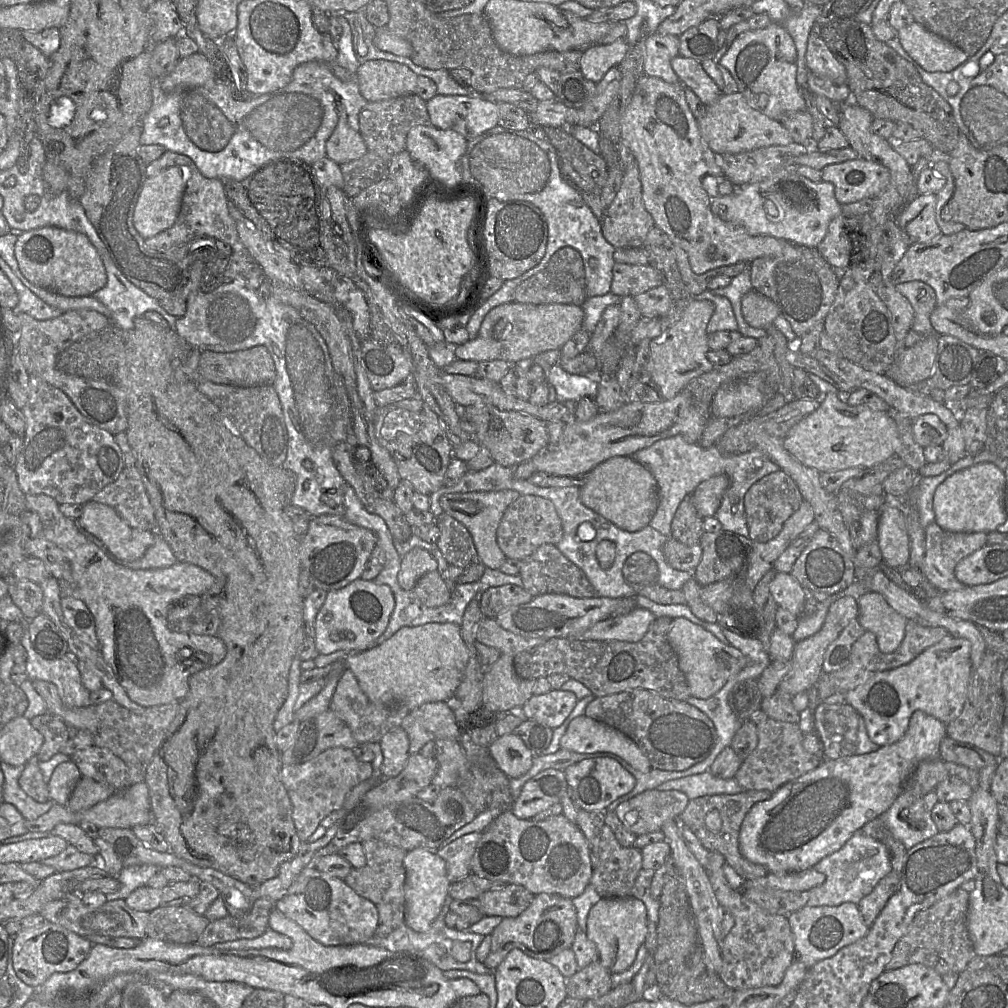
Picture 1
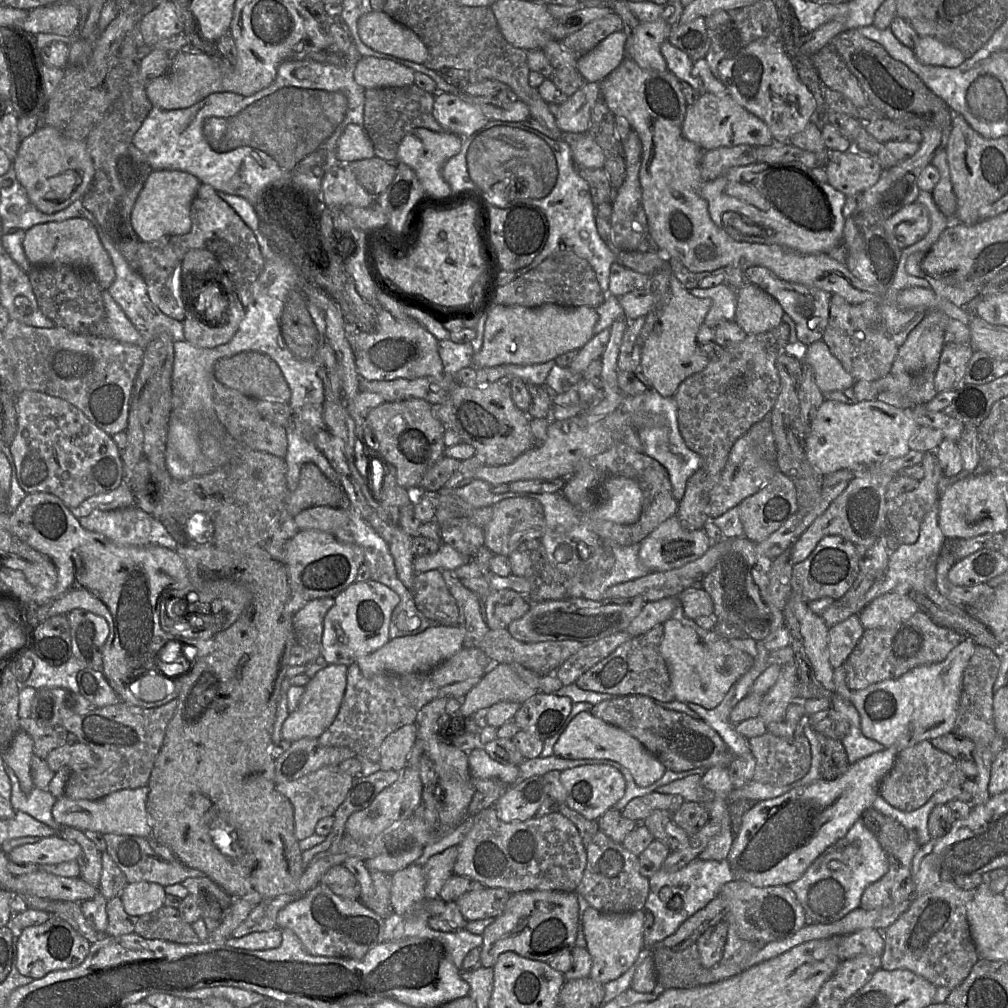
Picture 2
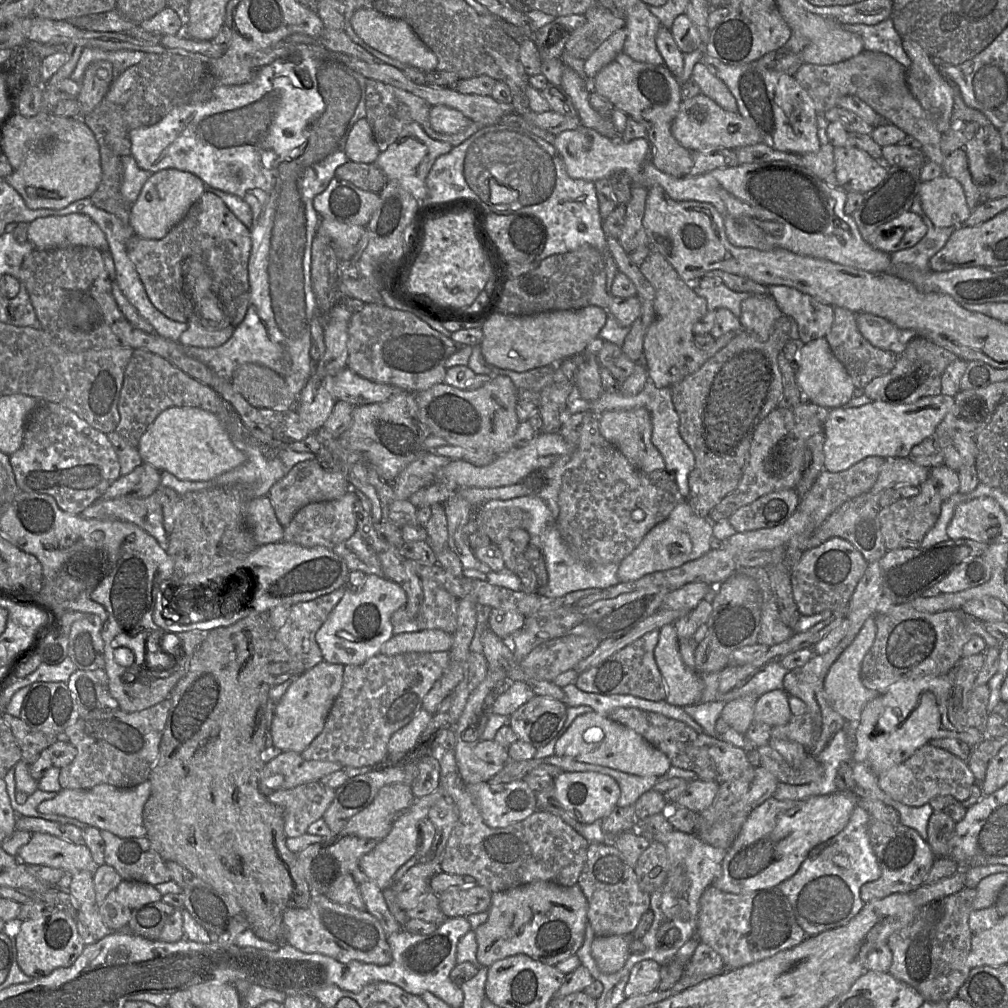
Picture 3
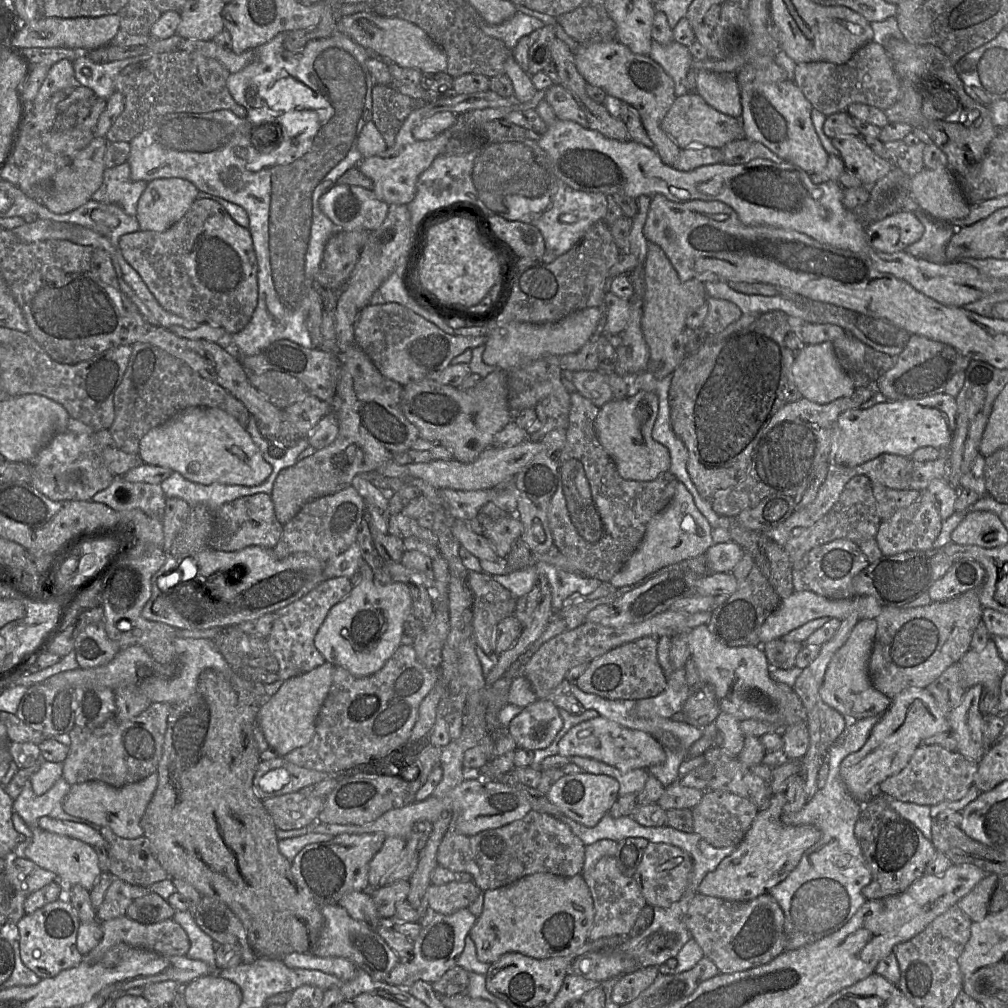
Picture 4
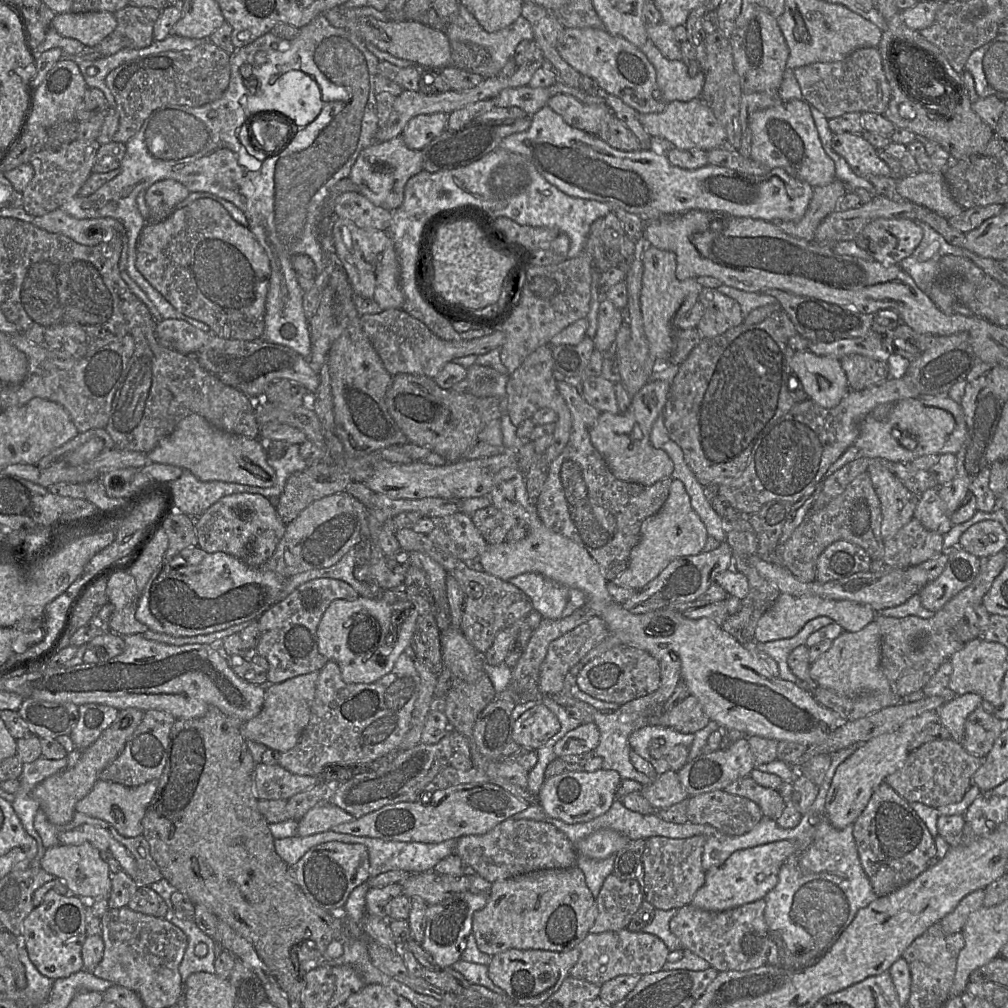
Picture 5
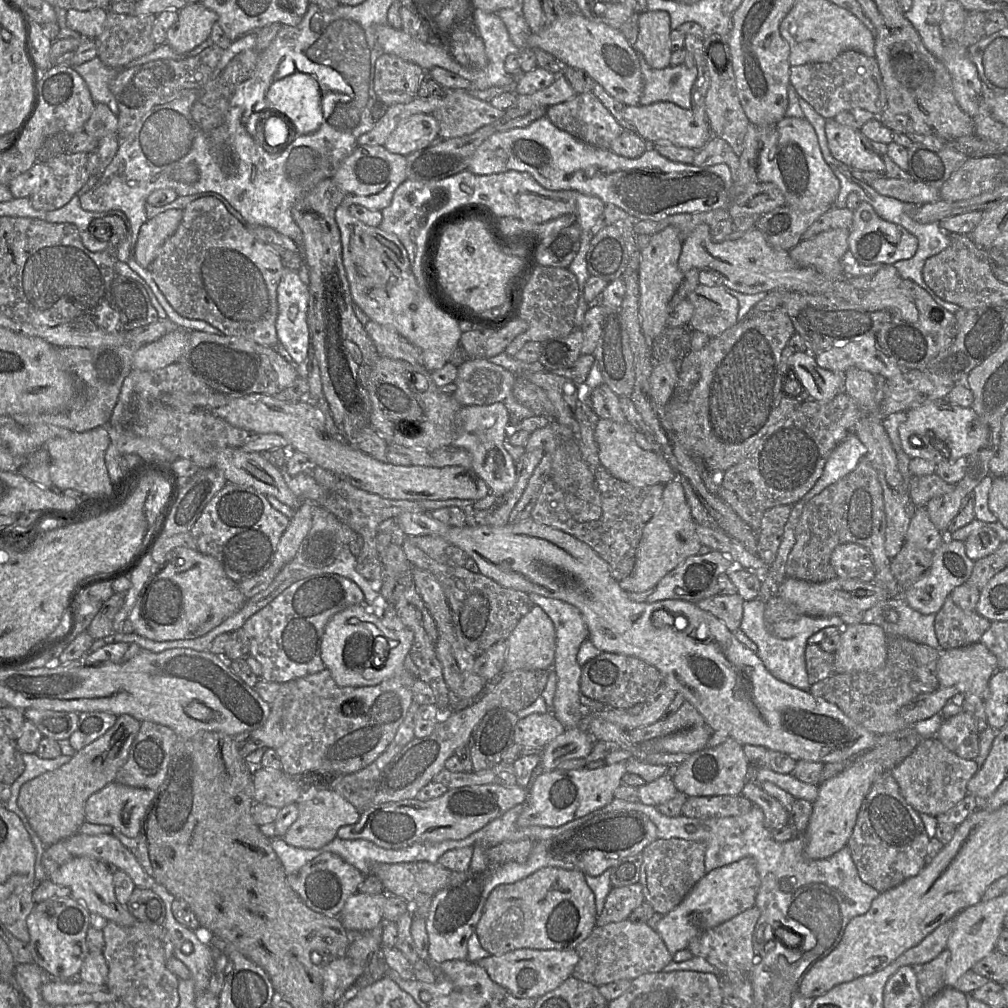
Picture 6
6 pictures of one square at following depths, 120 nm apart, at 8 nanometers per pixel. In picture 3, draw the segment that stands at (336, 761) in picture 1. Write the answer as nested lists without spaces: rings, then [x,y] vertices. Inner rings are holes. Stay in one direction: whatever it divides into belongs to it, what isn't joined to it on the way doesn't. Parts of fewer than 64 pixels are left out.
[[[313,781],[276,791],[267,797],[283,809],[284,832],[287,838],[293,838],[305,834],[313,822],[323,817],[334,795],[335,789]]]

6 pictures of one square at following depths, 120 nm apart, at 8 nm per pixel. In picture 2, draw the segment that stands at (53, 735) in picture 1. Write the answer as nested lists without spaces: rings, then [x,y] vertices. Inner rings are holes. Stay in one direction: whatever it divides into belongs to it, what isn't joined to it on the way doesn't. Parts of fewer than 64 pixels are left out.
[[[32,718],[19,719],[20,730],[25,731],[33,740],[33,753],[46,760],[48,754],[64,745],[68,732],[62,725],[40,726]]]

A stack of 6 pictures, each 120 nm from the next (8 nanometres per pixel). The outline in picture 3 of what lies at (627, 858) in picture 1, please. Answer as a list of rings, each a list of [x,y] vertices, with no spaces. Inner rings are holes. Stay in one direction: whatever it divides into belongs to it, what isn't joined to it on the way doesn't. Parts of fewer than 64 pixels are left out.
[[[590,843],[586,862],[577,883],[587,898],[588,923],[595,936],[630,935],[637,927],[642,915],[650,909],[650,894],[640,888],[634,868],[627,863],[615,845]]]

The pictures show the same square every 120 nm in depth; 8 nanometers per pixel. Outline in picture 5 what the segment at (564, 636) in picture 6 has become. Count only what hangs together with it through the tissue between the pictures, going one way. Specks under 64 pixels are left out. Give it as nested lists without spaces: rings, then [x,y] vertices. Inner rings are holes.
[[[539,573],[520,574],[508,582],[530,598],[533,610],[542,618],[559,620],[586,604],[583,591],[558,584]]]

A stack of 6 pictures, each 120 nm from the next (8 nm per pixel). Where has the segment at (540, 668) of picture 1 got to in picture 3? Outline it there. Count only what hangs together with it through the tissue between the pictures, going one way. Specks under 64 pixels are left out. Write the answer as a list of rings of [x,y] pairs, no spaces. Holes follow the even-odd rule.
[[[658,629],[646,633],[606,660],[579,674],[575,685],[581,691],[588,693],[631,695],[656,702],[665,700],[667,697],[667,687],[654,657],[654,650],[659,636],[660,630]]]

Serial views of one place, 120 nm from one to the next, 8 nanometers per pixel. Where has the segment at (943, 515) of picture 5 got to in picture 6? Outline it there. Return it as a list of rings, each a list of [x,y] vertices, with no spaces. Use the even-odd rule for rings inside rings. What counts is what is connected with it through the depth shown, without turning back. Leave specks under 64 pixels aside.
[[[926,506],[917,507],[906,532],[905,541],[927,551],[935,551],[947,536],[931,522]]]

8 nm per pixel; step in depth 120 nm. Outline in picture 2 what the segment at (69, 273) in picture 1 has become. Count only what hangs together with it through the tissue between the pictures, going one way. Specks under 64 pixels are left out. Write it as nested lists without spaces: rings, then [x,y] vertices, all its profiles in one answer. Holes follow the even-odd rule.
[[[71,218],[32,226],[22,242],[25,255],[32,265],[61,265],[89,273],[102,290],[107,290],[115,279],[111,258],[102,245],[95,227],[84,218]]]

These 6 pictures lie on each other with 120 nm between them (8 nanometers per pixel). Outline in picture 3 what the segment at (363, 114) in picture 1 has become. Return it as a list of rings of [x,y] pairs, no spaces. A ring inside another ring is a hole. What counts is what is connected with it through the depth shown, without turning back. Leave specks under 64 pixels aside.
[[[374,79],[366,80],[366,119],[372,128],[374,138],[380,147],[381,152],[385,151],[391,144],[393,144],[403,128],[412,122],[417,122],[421,125],[423,130],[432,139],[448,142],[453,147],[463,143],[475,132],[484,127],[484,125],[472,121],[465,130],[455,134],[436,132],[431,127],[429,120],[431,108],[432,106],[425,99],[410,92]]]

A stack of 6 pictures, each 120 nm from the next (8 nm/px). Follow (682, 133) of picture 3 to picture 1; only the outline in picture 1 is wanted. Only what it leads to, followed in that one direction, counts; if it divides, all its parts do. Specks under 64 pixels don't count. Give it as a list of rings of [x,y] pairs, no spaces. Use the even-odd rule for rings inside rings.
[[[741,93],[722,94],[713,104],[706,106],[704,116],[697,120],[701,137],[714,154],[736,154],[769,146],[786,146],[793,143],[788,130],[774,120],[754,109]]]

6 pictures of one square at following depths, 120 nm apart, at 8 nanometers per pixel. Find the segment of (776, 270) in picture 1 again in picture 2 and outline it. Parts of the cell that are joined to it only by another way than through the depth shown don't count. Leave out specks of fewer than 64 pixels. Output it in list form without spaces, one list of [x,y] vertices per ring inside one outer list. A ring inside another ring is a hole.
[[[751,266],[744,272],[751,284],[760,287],[772,296],[781,305],[784,313],[789,315],[795,322],[799,342],[804,346],[809,346],[823,338],[829,320],[830,301],[832,298],[830,292],[782,280],[763,266]]]

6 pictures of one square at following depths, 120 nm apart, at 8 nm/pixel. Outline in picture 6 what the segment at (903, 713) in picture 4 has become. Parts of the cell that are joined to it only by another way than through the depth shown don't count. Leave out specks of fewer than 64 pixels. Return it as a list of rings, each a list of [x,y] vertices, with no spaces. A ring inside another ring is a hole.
[[[856,762],[840,774],[819,785],[812,815],[805,831],[804,855],[812,860],[825,859],[848,845],[861,806],[873,783],[886,769],[876,762]]]

